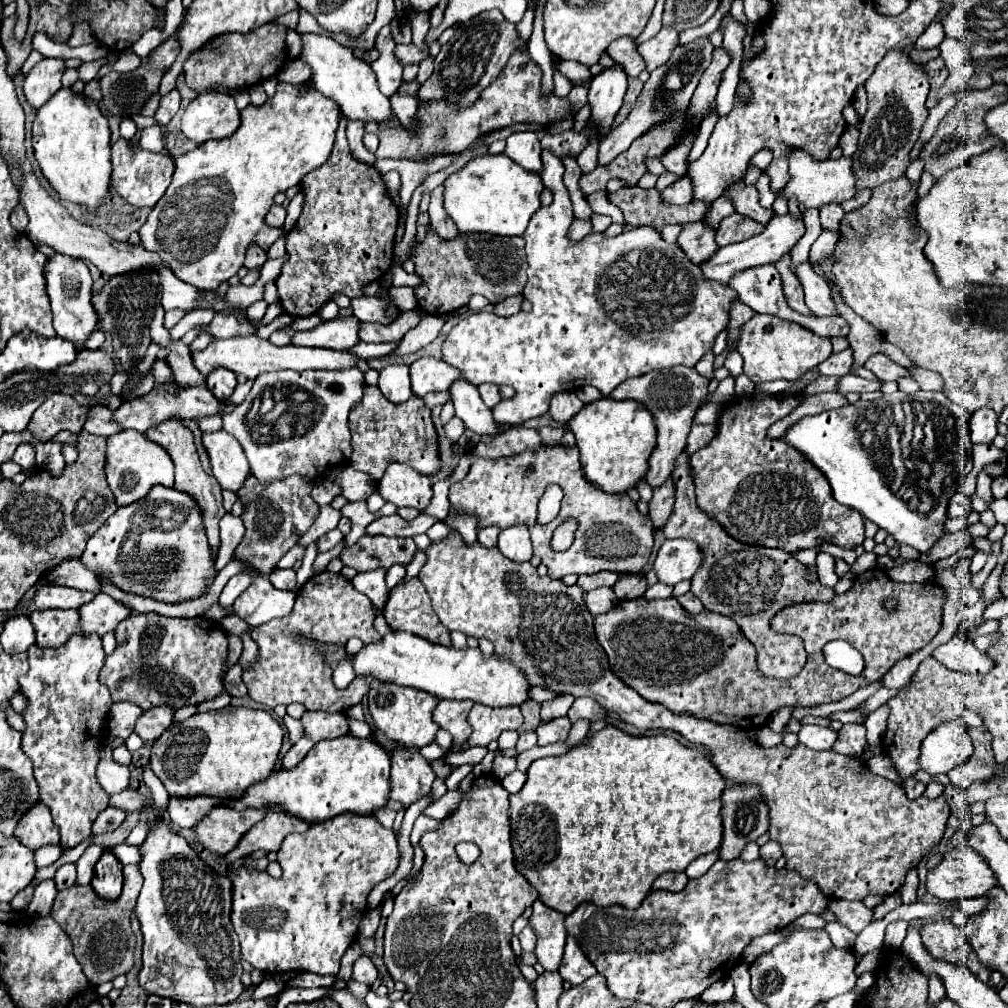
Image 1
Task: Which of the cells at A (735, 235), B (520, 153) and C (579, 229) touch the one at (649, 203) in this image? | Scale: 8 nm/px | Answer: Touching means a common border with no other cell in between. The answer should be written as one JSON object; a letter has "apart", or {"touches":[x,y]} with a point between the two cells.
{"A":"apart","B":"apart","C":"apart"}

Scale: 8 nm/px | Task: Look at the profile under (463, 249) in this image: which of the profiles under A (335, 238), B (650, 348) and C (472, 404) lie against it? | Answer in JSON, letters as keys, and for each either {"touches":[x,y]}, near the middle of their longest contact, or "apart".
{"A":"apart","B":{"touches":[526,264]},"C":"apart"}

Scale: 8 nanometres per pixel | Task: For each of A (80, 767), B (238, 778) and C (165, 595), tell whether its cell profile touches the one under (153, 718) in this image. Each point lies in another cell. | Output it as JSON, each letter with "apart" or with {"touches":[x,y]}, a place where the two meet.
{"A":"apart","B":{"touches":[162,733]},"C":"apart"}

